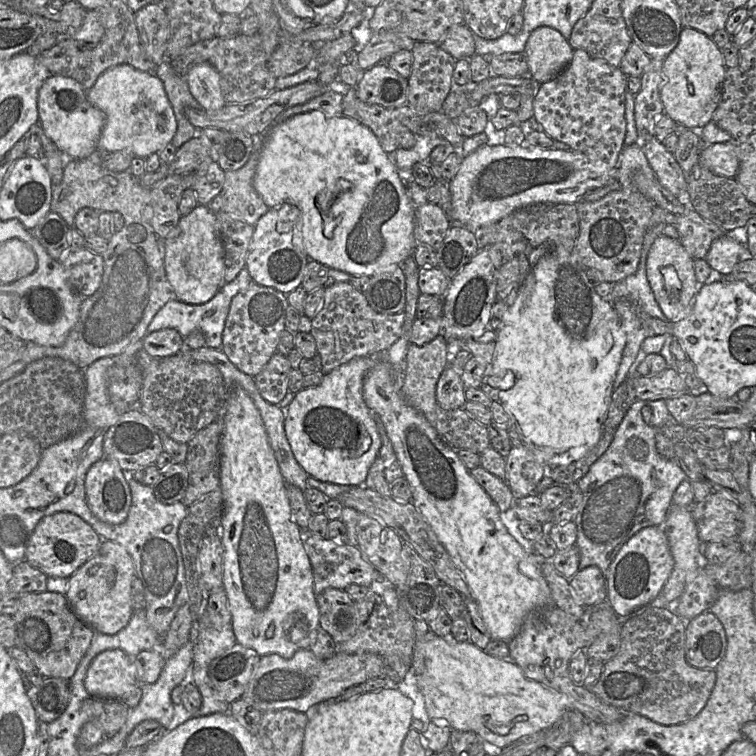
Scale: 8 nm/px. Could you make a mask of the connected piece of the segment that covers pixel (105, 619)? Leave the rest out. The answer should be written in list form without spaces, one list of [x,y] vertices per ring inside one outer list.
[[[102,540],[97,553],[68,578],[65,596],[73,612],[95,633],[114,635],[134,613],[131,587],[134,577],[134,564],[126,549],[116,542]]]

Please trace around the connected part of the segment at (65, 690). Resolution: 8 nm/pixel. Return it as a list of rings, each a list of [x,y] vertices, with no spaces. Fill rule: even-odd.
[[[45,677],[39,686],[28,690],[27,695],[39,721],[50,723],[66,710],[70,700],[69,680]]]

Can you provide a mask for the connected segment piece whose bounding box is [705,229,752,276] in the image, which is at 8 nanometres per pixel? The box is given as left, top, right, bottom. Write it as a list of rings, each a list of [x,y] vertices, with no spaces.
[[[742,229],[726,232],[712,242],[705,260],[716,276],[730,275],[736,264],[752,257],[747,245],[737,240],[740,232]]]

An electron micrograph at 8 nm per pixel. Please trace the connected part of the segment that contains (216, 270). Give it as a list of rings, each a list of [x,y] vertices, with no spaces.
[[[198,204],[178,225],[164,243],[164,270],[177,300],[187,304],[204,304],[224,282],[224,247],[215,214],[208,206]]]

